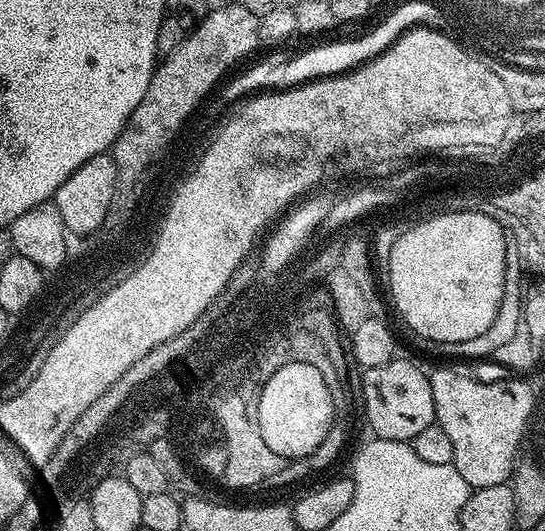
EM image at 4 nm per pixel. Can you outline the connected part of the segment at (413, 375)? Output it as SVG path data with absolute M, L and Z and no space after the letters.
M395 356L388 364L365 371L362 378L362 398L366 401L366 422L374 429L374 438L409 443L424 428L435 425L434 401L430 375L414 362Z

